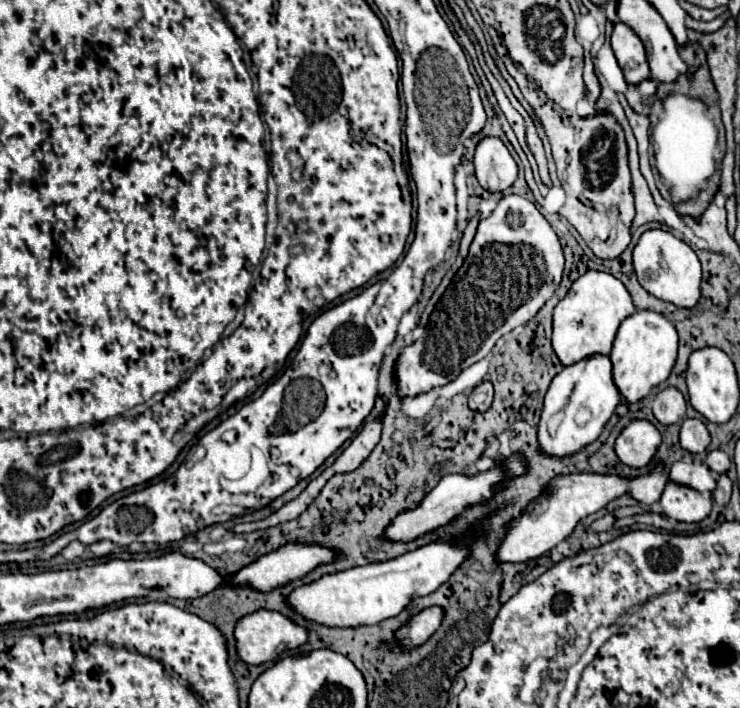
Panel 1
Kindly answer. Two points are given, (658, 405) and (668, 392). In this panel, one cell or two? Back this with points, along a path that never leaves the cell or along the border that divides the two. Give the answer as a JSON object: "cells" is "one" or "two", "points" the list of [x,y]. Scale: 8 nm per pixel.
{"cells":"one","points":[[661,398]]}

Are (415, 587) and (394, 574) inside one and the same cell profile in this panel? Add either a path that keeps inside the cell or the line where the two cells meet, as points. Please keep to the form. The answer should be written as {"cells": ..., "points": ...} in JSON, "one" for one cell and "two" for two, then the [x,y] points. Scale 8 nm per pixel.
{"cells":"one","points":[[405,583]]}

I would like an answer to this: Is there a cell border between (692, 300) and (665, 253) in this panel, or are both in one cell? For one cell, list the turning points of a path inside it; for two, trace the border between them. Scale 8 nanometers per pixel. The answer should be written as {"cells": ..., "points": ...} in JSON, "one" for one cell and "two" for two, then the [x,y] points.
{"cells":"one","points":[[681,276]]}

